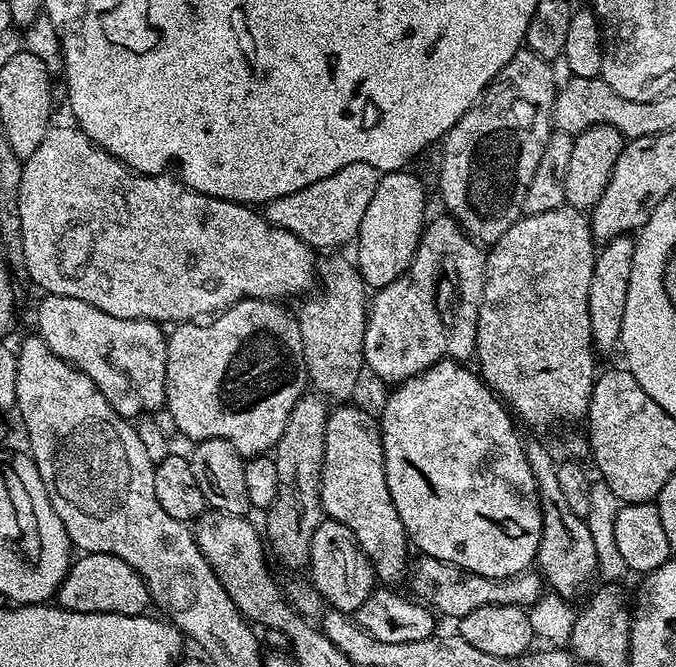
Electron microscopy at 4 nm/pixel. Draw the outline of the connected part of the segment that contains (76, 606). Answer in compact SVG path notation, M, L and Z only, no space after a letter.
M86 552L73 559L54 600L59 607L82 614L101 612L102 614L142 616L150 608L148 587L140 577L140 572L114 554L97 552Z

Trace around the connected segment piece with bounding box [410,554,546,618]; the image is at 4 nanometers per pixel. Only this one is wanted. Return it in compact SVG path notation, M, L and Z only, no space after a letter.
M417 555L410 564L410 580L412 576L411 595L417 601L435 610L441 617L453 616L459 618L470 614L470 610L478 610L478 606L487 604L519 604L531 606L535 604L545 591L546 585L536 570L519 572L501 580L479 576L473 572L465 572L463 568L450 562L442 562L433 556Z

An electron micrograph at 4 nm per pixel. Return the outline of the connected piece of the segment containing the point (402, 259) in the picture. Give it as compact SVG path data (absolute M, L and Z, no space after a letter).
M410 170L383 173L366 209L354 241L354 263L365 285L379 290L394 282L409 268L421 234L426 227L426 192L421 180Z

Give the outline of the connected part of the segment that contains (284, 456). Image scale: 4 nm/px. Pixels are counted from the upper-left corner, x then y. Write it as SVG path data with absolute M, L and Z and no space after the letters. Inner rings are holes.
M319 394L300 396L298 402L294 402L294 410L290 410L286 430L282 430L282 438L278 438L274 449L274 459L278 466L278 494L266 510L268 521L264 526L262 524L262 528L266 533L271 555L276 555L288 568L308 568L314 530L318 530L320 521L325 519L320 497L320 479L329 411L330 404L325 397Z

